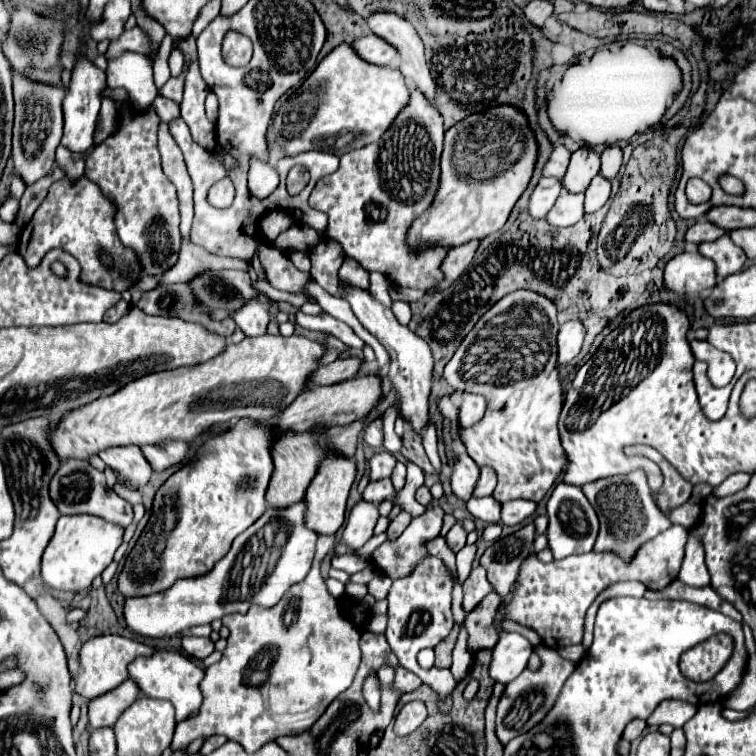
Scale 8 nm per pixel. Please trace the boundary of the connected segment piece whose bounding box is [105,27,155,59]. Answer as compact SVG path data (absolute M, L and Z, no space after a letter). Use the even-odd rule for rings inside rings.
M135 27L135 29L131 29L131 31L125 31L117 41L113 41L113 43L109 45L105 57L107 57L107 59L109 59L109 57L117 57L117 55L123 53L123 51L141 51L141 45L145 47L145 55L155 57L153 51L151 51L151 47L149 47L149 41L147 41L145 33L143 33L139 27Z

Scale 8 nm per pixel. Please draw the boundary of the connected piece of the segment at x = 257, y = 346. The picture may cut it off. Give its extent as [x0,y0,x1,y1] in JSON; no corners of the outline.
[49,337,323,461]

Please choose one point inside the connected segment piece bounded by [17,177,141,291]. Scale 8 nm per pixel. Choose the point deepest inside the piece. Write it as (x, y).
(75, 216)

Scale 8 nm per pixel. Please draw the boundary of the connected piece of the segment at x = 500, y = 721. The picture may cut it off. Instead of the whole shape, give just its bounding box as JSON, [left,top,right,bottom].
[497,649,577,745]

